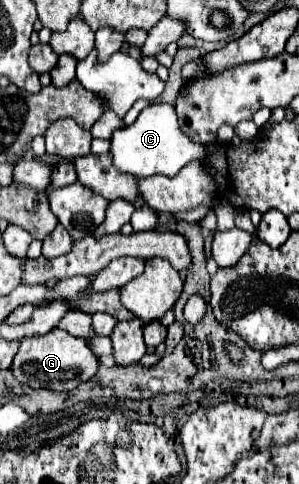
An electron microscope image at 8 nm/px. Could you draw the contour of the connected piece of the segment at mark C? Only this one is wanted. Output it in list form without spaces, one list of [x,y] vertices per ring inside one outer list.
[[[150,104],[140,112],[140,116],[132,126],[116,130],[110,142],[114,166],[138,178],[146,178],[152,174],[174,176],[182,166],[186,166],[186,162],[190,160],[202,162],[202,158],[206,158],[206,146],[196,144],[188,136],[184,136],[176,120],[176,110],[170,104]]]

